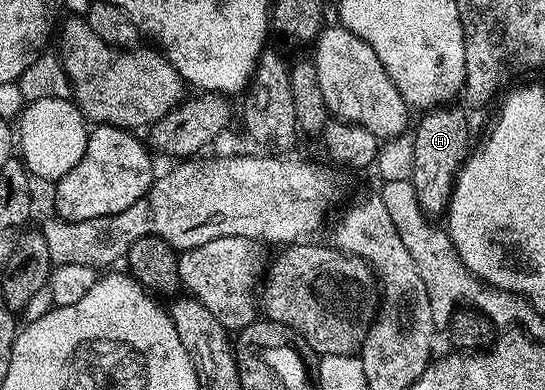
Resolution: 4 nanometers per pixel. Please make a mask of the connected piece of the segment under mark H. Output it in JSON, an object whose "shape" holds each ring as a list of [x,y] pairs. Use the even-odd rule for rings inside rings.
{"shape":[[[456,105],[432,107],[413,127],[413,173],[411,184],[417,189],[417,201],[429,217],[442,216],[446,212],[459,168],[469,154],[467,147],[467,115]]]}

